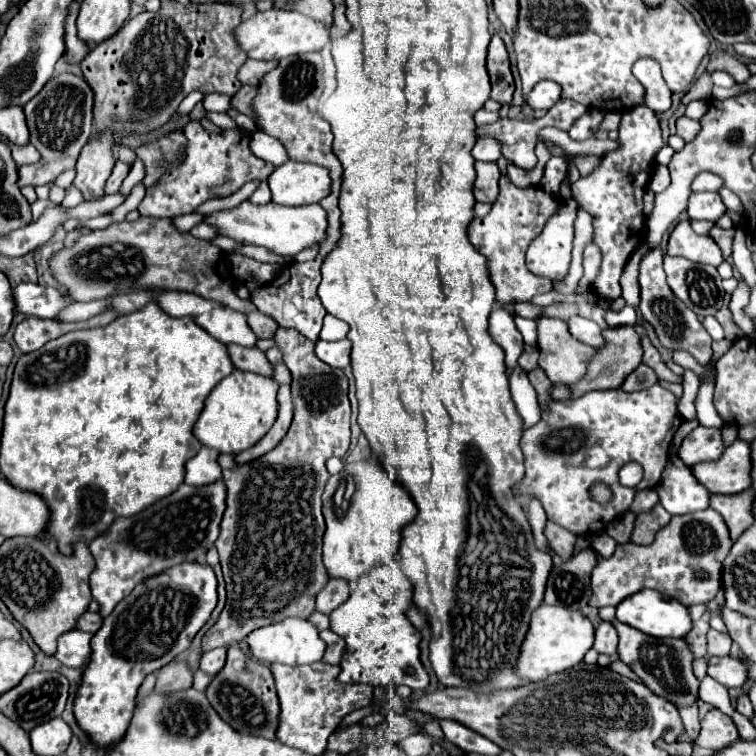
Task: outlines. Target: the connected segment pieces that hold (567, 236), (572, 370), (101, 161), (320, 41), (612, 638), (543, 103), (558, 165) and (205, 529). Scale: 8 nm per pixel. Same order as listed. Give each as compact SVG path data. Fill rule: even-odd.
M573 197L563 199L557 215L545 223L541 235L529 245L527 267L539 277L547 277L553 283L563 281L569 275L571 249L573 249L573 223L577 203Z
M537 317L537 347L539 347L539 367L547 373L549 381L551 383L565 383L565 385L571 385L571 383L577 383L583 375L585 375L585 367L587 367L587 361L589 357L595 353L593 347L589 345L583 345L579 343L567 329L567 323L561 321L561 319L555 319L555 317Z
M101 135L101 139L89 141L77 159L77 177L73 185L83 193L85 201L103 199L105 181L111 175L115 157L113 157L113 139L111 135Z
M285 9L259 11L237 27L237 41L251 59L283 59L307 51L321 51L331 39L333 39L331 27L315 19L309 19L297 11L285 11Z
M603 621L597 627L593 649L597 653L605 653L605 655L615 655L617 653L617 631L611 627L611 623Z
M541 81L537 83L531 93L527 95L527 103L533 109L549 109L553 107L553 103L557 103L557 99L561 97L561 85L553 83L553 81Z
M551 159L547 165L545 165L545 173L543 173L543 179L539 181L539 185L543 187L543 191L549 191L549 195L553 197L561 197L559 195L559 187L563 183L563 179L567 177L567 165L565 159Z
M223 479L201 487L181 483L175 493L163 497L133 517L117 519L105 535L93 539L91 553L97 567L91 573L91 593L101 605L101 615L107 617L139 581L159 575L173 565L203 559L219 537L219 523L225 511L225 493Z

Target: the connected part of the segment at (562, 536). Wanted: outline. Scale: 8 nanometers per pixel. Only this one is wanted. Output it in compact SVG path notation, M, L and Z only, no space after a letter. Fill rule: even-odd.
M547 523L543 533L545 533L545 537L547 537L551 549L553 549L563 561L571 559L573 547L575 547L575 535L573 535L573 533L565 531L563 527L557 527L557 523Z

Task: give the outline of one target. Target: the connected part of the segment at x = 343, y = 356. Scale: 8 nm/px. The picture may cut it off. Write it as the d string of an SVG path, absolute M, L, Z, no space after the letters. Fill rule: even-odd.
M339 339L339 341L315 341L315 355L331 365L331 367L339 367L345 369L351 363L351 343L347 339Z

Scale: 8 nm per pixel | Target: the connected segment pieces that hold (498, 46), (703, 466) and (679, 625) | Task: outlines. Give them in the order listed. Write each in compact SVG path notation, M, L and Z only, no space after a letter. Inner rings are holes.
M499 35L491 37L489 55L487 55L487 71L491 79L491 99L501 105L511 103L515 85L513 85L513 75L509 67L509 55Z
M737 439L721 459L697 463L691 471L711 493L741 493L751 487L751 445Z
M637 591L637 595L623 599L617 605L617 619L651 635L651 637L677 637L683 639L691 631L693 623L689 617L689 609L681 607L675 599L669 599L667 595L661 595L657 591Z

